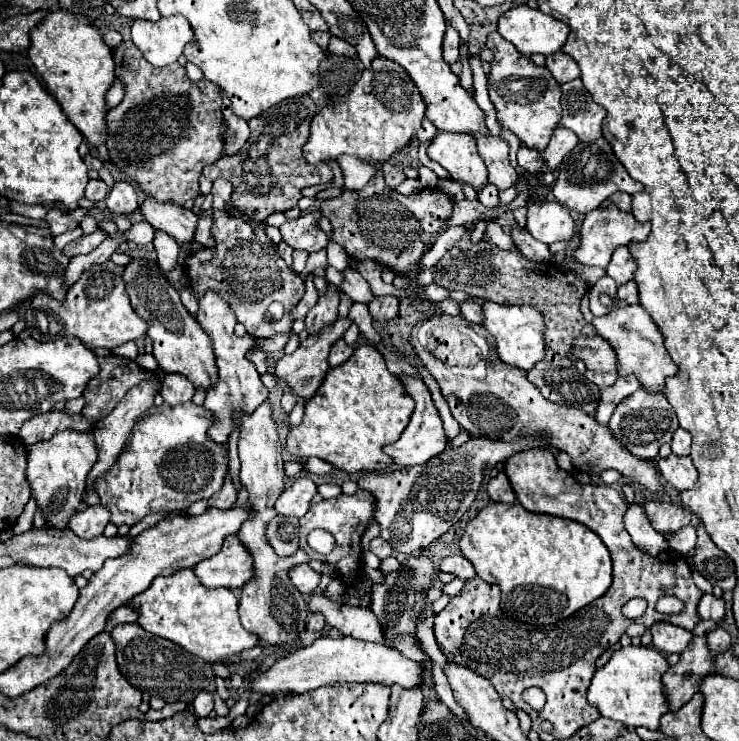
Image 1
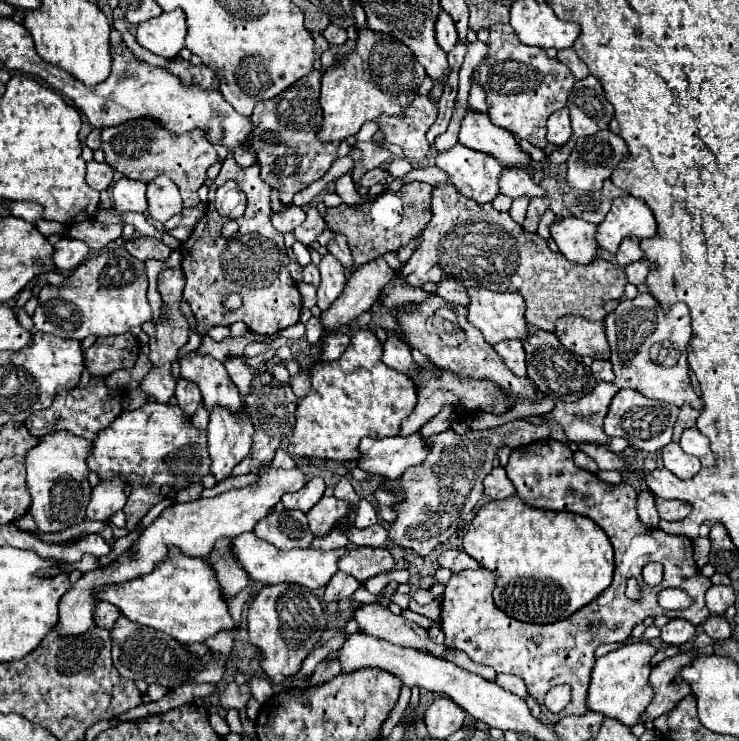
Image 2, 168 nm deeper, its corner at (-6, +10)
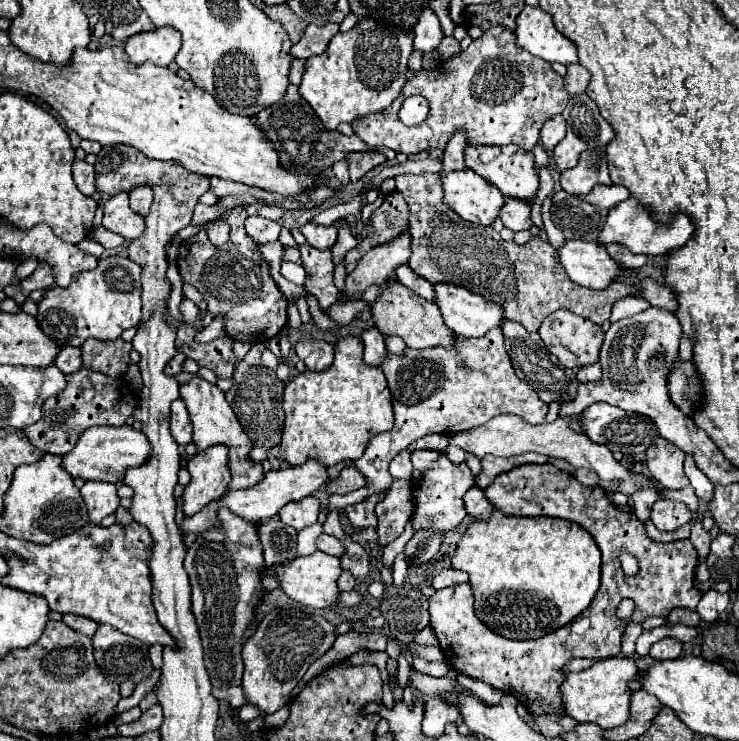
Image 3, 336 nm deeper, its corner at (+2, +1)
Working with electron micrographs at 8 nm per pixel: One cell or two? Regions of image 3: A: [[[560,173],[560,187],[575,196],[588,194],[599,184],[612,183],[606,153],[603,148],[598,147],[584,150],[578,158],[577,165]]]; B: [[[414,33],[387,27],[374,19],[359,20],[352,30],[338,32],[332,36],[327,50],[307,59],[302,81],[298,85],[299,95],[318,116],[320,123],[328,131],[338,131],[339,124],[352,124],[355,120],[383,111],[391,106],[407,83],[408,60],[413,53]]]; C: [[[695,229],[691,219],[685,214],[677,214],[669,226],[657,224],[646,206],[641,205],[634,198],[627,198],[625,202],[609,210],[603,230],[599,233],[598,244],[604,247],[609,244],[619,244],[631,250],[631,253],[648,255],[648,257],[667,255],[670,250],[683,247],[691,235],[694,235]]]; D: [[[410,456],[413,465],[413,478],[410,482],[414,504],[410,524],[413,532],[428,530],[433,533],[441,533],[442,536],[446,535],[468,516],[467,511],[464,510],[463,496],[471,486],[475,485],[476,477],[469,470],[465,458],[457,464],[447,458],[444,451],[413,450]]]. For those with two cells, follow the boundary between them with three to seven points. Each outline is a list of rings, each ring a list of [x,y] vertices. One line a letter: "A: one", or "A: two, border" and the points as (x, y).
A: one
B: one
C: one
D: one

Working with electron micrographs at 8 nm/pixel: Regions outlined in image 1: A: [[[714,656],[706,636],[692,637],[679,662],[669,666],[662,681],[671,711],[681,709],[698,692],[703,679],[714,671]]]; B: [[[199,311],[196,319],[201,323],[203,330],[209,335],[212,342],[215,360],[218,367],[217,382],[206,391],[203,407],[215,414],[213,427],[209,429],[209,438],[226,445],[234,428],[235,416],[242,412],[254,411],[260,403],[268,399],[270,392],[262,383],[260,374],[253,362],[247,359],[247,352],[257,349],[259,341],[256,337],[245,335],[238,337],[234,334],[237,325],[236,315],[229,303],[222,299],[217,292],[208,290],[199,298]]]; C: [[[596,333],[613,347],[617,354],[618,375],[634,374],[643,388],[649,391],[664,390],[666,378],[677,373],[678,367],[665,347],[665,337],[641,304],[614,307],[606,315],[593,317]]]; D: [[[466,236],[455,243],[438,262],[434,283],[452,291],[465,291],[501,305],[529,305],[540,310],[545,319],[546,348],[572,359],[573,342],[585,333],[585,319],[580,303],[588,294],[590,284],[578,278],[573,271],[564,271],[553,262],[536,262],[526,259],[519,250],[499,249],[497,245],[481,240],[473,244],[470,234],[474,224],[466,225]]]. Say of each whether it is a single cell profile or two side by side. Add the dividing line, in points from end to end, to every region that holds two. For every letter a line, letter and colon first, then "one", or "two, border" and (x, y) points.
A: one
B: one
C: one
D: one

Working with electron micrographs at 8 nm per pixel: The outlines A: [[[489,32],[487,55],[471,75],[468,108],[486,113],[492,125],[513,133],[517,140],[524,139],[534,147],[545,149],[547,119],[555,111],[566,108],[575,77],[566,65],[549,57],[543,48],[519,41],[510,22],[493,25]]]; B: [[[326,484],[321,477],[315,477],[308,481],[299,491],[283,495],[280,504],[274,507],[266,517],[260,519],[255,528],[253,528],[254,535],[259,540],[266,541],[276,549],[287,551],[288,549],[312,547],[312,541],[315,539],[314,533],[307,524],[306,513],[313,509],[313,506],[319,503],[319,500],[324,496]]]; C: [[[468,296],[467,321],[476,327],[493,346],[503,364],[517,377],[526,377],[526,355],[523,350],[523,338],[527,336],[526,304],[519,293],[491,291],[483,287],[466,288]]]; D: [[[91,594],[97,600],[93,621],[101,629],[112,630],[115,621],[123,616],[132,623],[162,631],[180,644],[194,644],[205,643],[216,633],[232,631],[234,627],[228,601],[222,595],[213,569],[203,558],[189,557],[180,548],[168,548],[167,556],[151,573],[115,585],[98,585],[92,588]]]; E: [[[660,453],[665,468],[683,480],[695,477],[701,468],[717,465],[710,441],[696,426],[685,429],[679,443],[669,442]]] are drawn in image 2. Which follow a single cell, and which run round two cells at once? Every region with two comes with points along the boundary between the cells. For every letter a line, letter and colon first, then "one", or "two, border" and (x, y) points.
A: two, border (472, 82), (474, 81), (482, 89), (487, 105), (487, 113)
B: two, border (280, 504), (287, 508), (298, 509), (304, 514)
C: two, border (521, 342), (518, 339), (503, 339), (493, 346)
D: two, border (97, 602), (99, 600), (110, 602), (122, 615)
E: two, border (679, 442), (680, 447), (688, 454), (693, 455), (702, 467)

